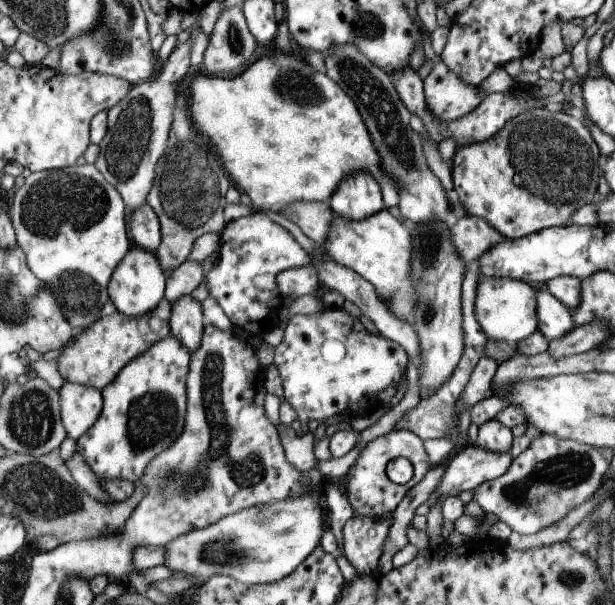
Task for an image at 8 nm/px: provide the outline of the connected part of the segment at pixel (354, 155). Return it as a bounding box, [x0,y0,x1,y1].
[183,50,398,212]

